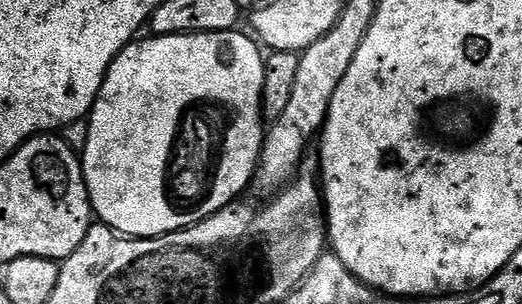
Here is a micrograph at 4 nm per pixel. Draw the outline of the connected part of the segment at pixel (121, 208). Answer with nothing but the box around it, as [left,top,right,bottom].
[80,30,266,238]

